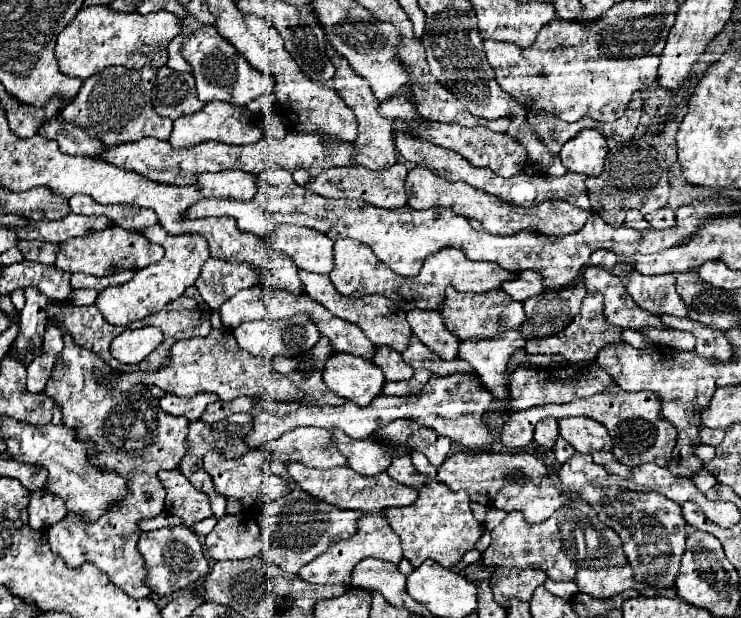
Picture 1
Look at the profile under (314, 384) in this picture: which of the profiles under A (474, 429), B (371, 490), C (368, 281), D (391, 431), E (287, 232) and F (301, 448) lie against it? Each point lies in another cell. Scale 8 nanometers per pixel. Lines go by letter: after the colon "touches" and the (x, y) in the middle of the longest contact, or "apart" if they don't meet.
A: touches (321, 404)
B: apart
C: apart
D: apart
E: apart
F: apart

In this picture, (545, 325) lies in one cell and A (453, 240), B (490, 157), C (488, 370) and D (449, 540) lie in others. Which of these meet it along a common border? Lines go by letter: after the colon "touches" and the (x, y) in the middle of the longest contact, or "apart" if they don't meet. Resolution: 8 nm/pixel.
A: touches (556, 288)
B: apart
C: touches (523, 334)
D: apart

